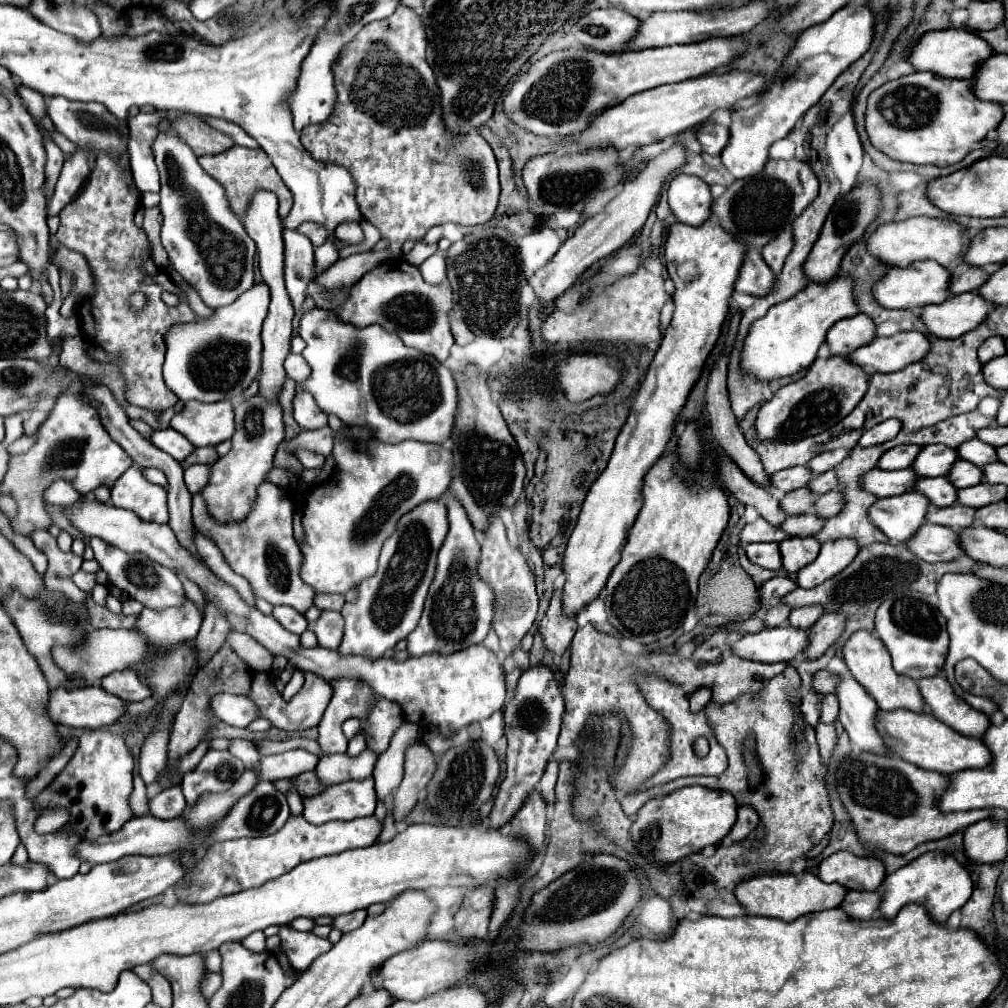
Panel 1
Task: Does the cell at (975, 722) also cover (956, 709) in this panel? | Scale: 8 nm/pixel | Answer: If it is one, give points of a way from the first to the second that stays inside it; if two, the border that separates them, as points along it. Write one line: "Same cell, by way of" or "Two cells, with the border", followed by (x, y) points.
Same cell, by way of (962, 722)

